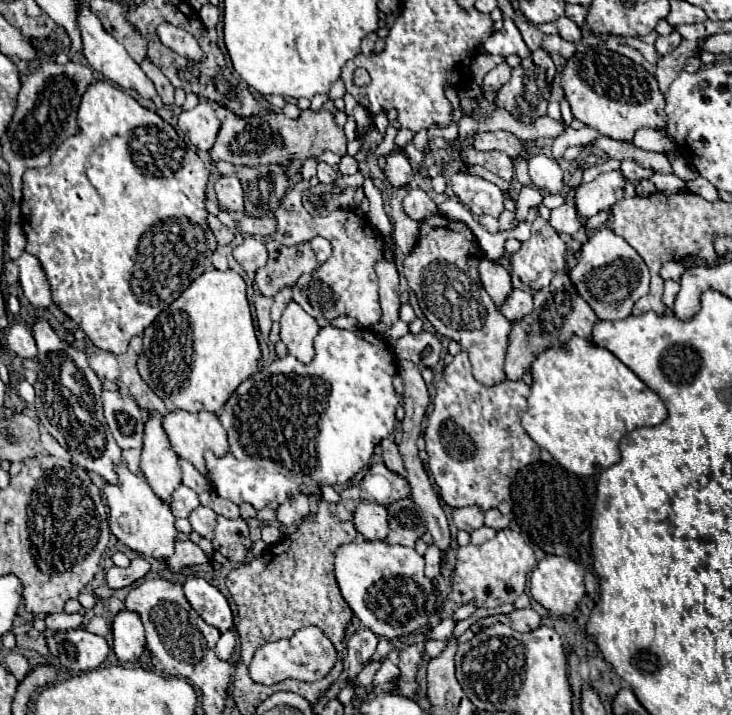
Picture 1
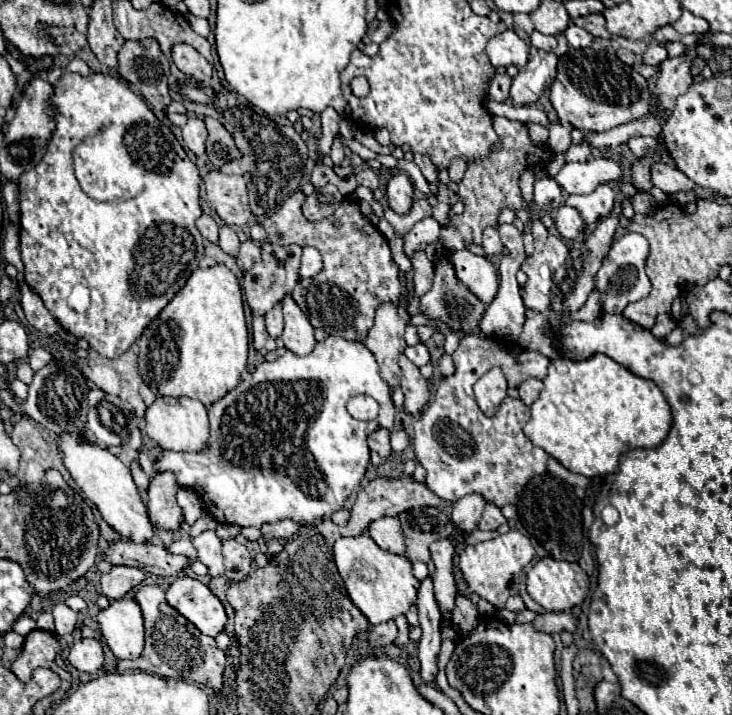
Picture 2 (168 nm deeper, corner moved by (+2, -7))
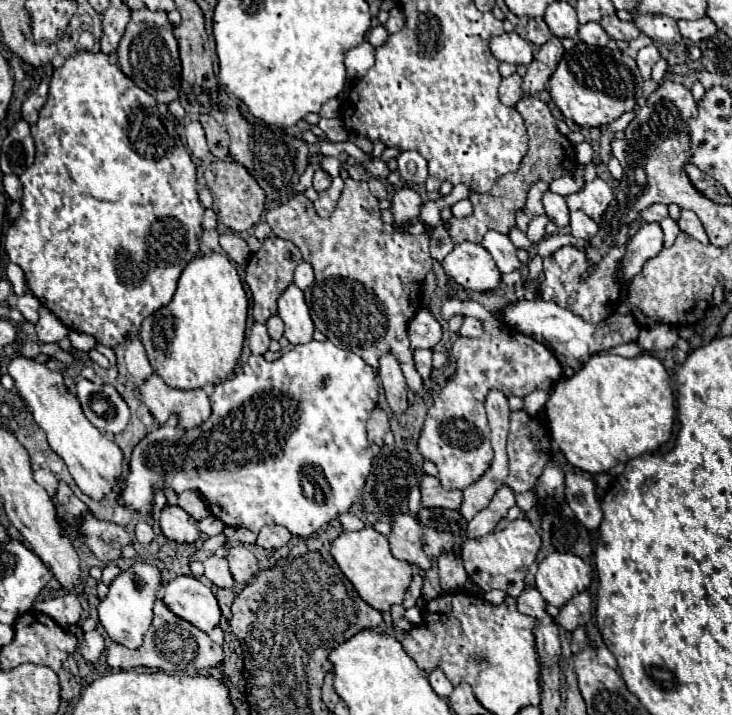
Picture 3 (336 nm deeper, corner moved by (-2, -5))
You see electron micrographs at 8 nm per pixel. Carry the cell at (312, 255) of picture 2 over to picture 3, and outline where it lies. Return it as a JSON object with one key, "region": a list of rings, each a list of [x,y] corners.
{"region":[[[301,262],[297,268],[295,268],[295,284],[297,288],[305,290],[307,286],[313,284],[313,268],[307,264],[307,262]]]}

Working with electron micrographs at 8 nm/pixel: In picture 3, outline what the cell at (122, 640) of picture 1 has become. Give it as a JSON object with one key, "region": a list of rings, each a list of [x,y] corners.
{"region":[[[135,560],[131,568],[121,572],[111,584],[109,594],[99,604],[99,620],[113,642],[119,642],[127,648],[139,648],[143,636],[153,620],[153,604],[161,588],[161,570],[147,560]]]}

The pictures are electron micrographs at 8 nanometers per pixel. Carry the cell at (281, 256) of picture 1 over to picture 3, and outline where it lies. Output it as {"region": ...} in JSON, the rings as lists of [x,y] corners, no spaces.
{"region":[[[269,236],[261,250],[251,254],[249,258],[249,264],[247,264],[247,270],[245,270],[245,282],[251,290],[251,296],[253,296],[253,318],[255,322],[267,322],[271,316],[275,316],[277,312],[277,298],[283,294],[283,290],[293,284],[293,272],[295,272],[295,266],[301,262],[301,252],[299,248],[293,244],[293,242],[287,242],[287,240],[281,240],[277,236]]]}

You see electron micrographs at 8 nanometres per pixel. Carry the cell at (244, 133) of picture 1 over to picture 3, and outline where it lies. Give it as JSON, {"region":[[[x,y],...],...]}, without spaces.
{"region":[[[201,114],[199,122],[201,122],[201,126],[203,126],[205,134],[207,134],[207,144],[209,144],[211,154],[215,158],[225,160],[227,154],[229,154],[229,134],[209,114]]]}

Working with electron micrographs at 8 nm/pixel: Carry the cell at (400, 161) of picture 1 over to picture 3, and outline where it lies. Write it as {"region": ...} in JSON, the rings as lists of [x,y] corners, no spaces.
{"region":[[[403,186],[401,190],[397,190],[395,196],[391,198],[391,212],[393,212],[393,218],[395,218],[395,226],[419,222],[421,206],[423,206],[423,202],[413,188]]]}

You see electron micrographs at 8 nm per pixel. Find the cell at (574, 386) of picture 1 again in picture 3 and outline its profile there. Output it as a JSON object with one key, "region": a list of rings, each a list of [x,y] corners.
{"region":[[[601,354],[591,356],[577,374],[555,384],[545,404],[545,416],[567,462],[583,472],[599,474],[665,444],[673,434],[673,402],[671,378],[659,358],[649,354],[635,358]]]}

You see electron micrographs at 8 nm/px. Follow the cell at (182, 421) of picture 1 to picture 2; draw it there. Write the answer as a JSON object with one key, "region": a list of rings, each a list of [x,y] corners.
{"region":[[[157,398],[145,412],[147,420],[147,436],[159,444],[163,450],[191,450],[203,452],[207,450],[209,436],[209,420],[207,408],[199,400],[191,398]]]}

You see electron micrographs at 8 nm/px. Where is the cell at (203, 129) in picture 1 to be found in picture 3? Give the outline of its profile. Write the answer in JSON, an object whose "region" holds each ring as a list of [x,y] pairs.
{"region":[[[191,120],[185,124],[185,138],[187,138],[187,148],[191,150],[191,154],[199,160],[203,160],[205,156],[209,156],[209,146],[205,140],[205,132],[201,128],[201,124],[197,120]]]}

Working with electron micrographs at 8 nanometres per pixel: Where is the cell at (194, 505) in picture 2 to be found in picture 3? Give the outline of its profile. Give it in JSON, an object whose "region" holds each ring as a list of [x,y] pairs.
{"region":[[[187,490],[187,492],[179,494],[179,506],[187,514],[191,514],[195,520],[203,520],[203,518],[207,518],[211,514],[209,506],[205,504],[205,500],[197,492],[193,492],[193,490]]]}

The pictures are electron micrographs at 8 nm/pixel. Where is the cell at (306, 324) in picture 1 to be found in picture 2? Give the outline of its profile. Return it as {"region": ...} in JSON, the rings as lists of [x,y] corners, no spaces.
{"region":[[[291,296],[283,298],[283,316],[285,316],[285,330],[281,334],[281,340],[285,348],[297,356],[309,354],[315,348],[313,326]]]}

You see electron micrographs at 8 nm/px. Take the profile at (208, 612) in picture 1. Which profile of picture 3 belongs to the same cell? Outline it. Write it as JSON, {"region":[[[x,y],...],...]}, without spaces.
{"region":[[[177,576],[165,586],[165,606],[179,618],[191,622],[203,632],[215,628],[221,620],[221,610],[213,592],[193,576]]]}

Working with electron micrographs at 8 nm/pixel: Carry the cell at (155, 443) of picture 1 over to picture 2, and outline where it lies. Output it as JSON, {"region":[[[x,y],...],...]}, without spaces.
{"region":[[[157,472],[149,482],[147,510],[151,522],[159,530],[177,530],[179,524],[183,522],[181,508],[175,500],[177,492],[179,492],[179,482],[175,480],[173,472]]]}

